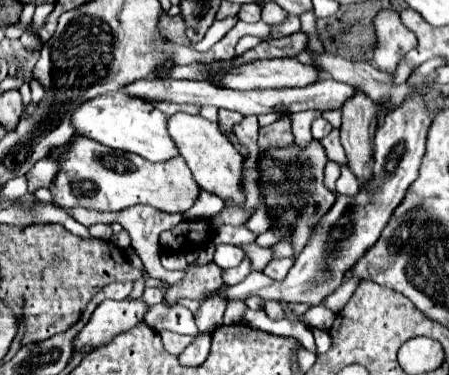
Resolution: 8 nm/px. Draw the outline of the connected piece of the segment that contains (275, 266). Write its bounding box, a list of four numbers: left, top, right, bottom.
[264,259,294,281]

